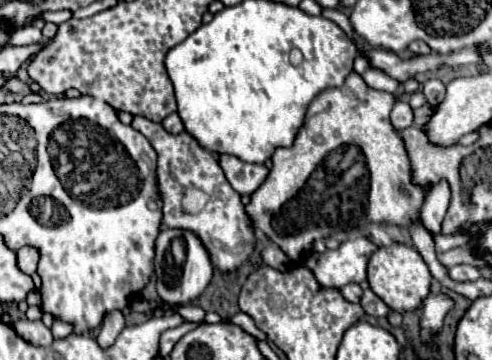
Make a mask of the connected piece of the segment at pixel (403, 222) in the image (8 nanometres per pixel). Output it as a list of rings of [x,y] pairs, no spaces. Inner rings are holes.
[[[354,71],[346,77],[346,83],[342,87],[336,87],[336,89],[324,89],[306,109],[306,119],[304,119],[304,125],[298,129],[296,133],[296,139],[292,143],[292,147],[278,147],[272,155],[272,169],[266,177],[266,181],[250,195],[250,203],[244,207],[248,219],[252,221],[254,229],[260,229],[272,243],[276,243],[284,253],[286,257],[290,257],[292,261],[302,261],[314,247],[314,241],[320,239],[320,237],[328,237],[330,231],[332,231],[332,223],[334,223],[334,233],[338,231],[344,231],[344,233],[358,233],[366,227],[366,223],[388,223],[388,225],[398,225],[398,227],[410,227],[412,223],[422,223],[420,219],[420,209],[422,209],[422,203],[426,199],[426,195],[430,193],[430,185],[418,185],[414,183],[412,179],[412,165],[410,165],[410,159],[408,159],[408,151],[406,151],[406,145],[400,137],[400,133],[392,127],[390,123],[390,111],[396,103],[396,97],[392,93],[384,93],[384,91],[376,91],[376,89],[370,89],[360,75],[356,75]],[[314,137],[322,137],[324,143],[322,145],[316,145],[314,143]]]

